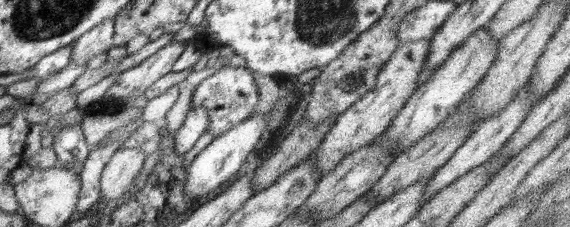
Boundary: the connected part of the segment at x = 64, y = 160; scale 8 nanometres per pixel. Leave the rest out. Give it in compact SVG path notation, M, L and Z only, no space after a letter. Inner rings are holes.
M70 123L54 136L52 148L57 154L59 166L65 169L82 167L91 150L79 123Z

